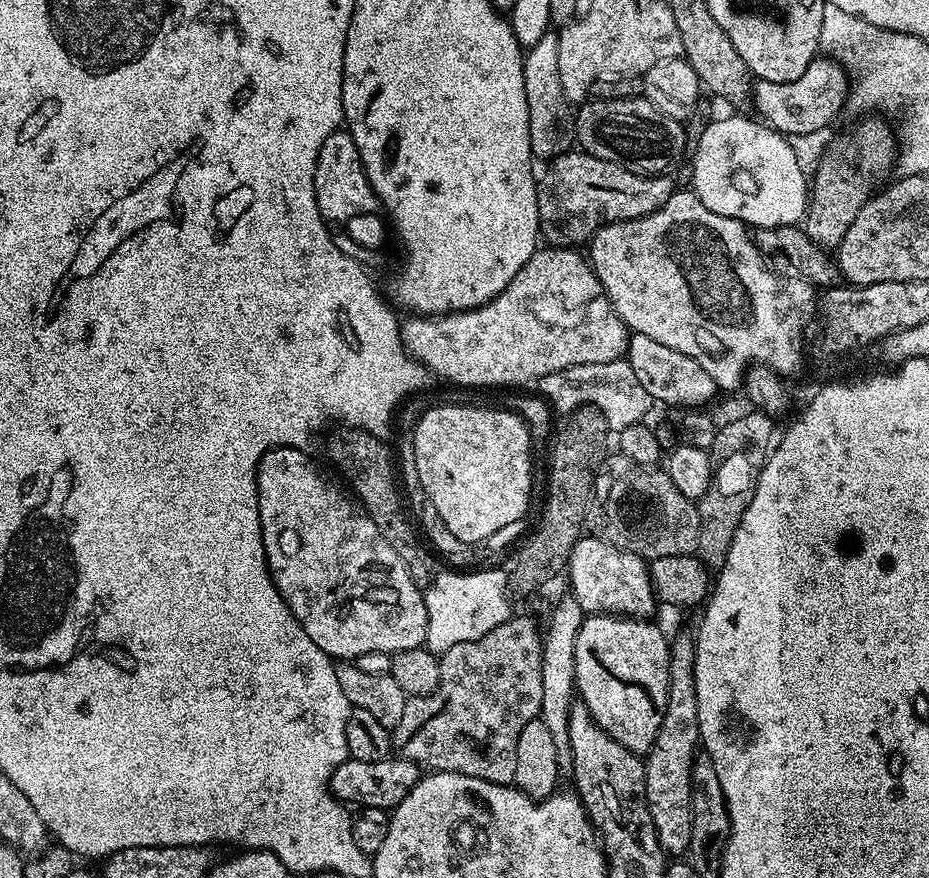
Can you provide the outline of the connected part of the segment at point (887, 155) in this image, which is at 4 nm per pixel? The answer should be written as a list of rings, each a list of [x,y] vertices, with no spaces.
[[[868,114],[865,120],[860,120],[853,126],[852,132],[845,134],[841,140],[836,140],[828,148],[828,153],[820,160],[816,168],[816,181],[810,184],[810,199],[802,221],[802,229],[816,245],[824,250],[839,249],[842,238],[846,238],[846,230],[850,230],[850,222],[858,218],[858,210],[877,191],[879,180],[887,181],[893,175],[894,165],[898,160],[898,136],[883,120],[880,114]]]

